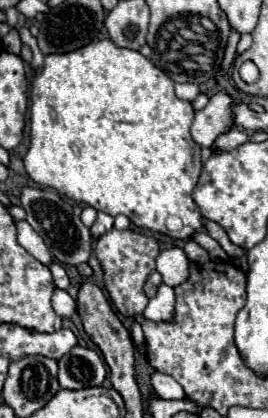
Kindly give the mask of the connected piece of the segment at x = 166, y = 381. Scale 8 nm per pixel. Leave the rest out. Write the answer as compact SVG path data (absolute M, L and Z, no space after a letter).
M152 372L150 376L150 384L154 388L154 392L164 398L164 400L176 400L176 398L186 398L182 386L168 374L162 372Z

